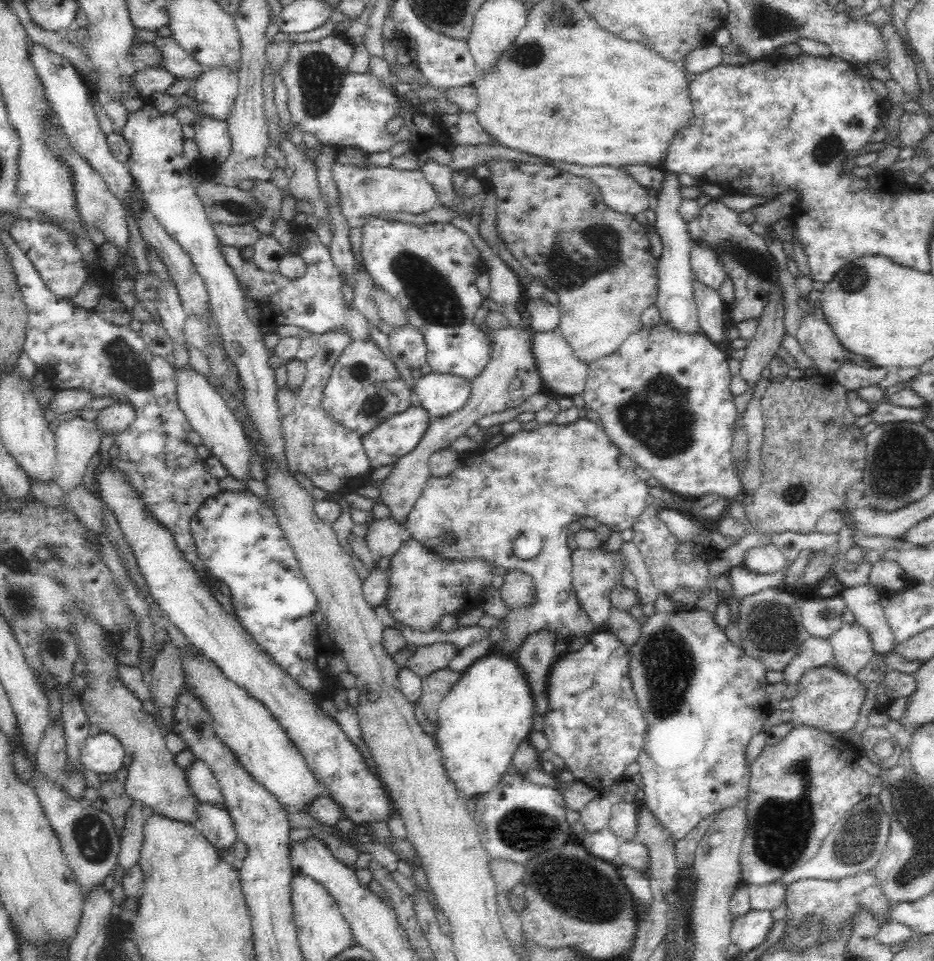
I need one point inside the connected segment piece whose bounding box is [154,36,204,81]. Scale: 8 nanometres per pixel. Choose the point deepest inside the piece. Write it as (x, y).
(174, 59)

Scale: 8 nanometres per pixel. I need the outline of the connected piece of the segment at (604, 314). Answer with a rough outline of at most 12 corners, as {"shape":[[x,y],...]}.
{"shape":[[488,160],[496,230],[590,364],[657,299],[647,227],[583,176]]}

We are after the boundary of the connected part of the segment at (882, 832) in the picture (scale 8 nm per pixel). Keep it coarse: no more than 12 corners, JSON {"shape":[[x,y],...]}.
{"shape":[[878,796],[853,806],[814,858],[778,883],[840,880],[871,871],[890,815]]}

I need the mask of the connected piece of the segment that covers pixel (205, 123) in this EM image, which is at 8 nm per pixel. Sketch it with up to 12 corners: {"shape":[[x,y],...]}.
{"shape":[[204,115],[192,126],[199,159],[210,181],[232,150],[227,122]]}

